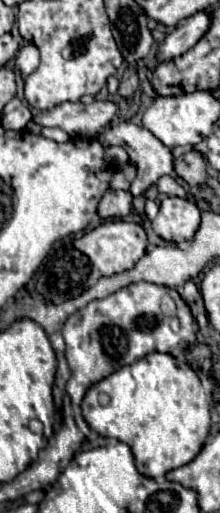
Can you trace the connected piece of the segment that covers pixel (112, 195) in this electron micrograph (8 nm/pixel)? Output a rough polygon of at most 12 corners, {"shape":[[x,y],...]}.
{"shape":[[107,190],[99,202],[103,220],[125,218],[133,196],[125,190]]}

